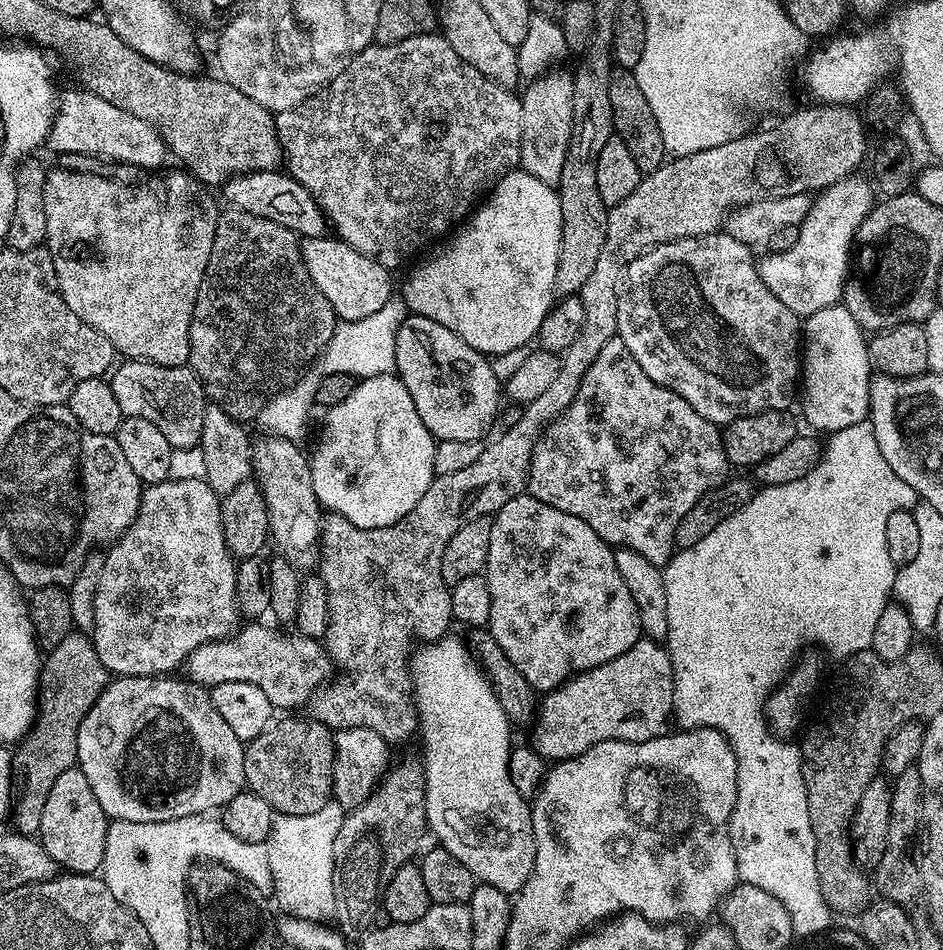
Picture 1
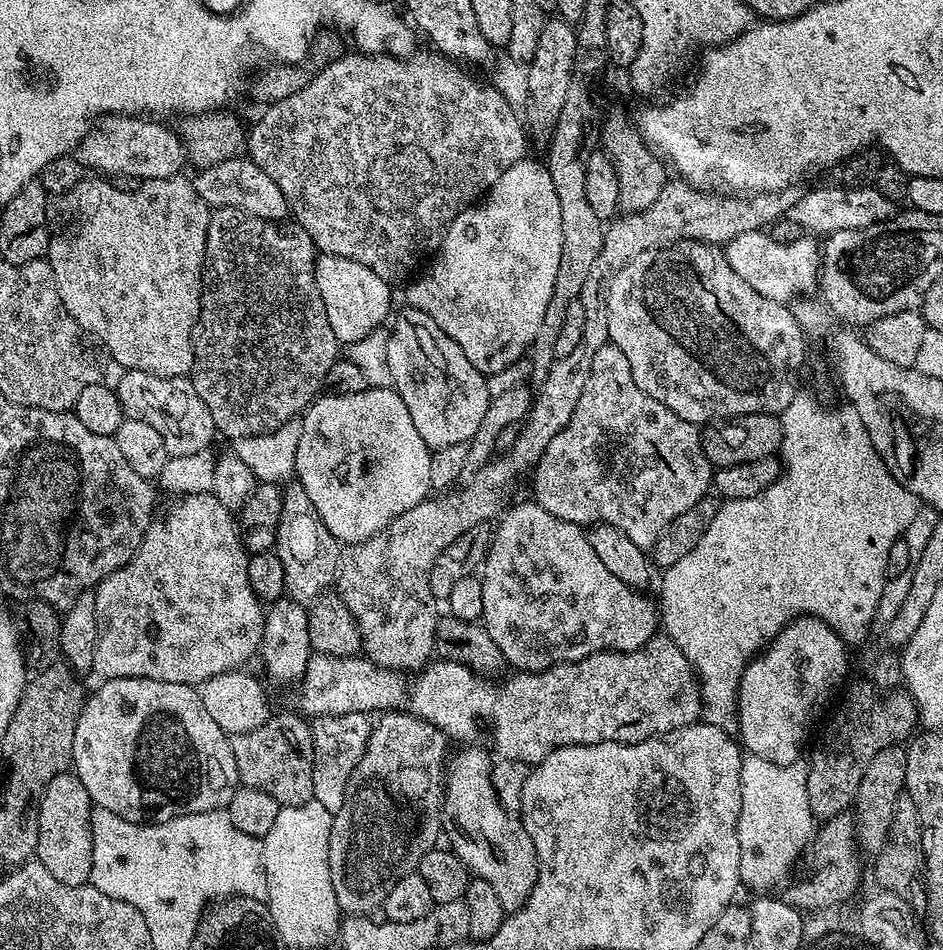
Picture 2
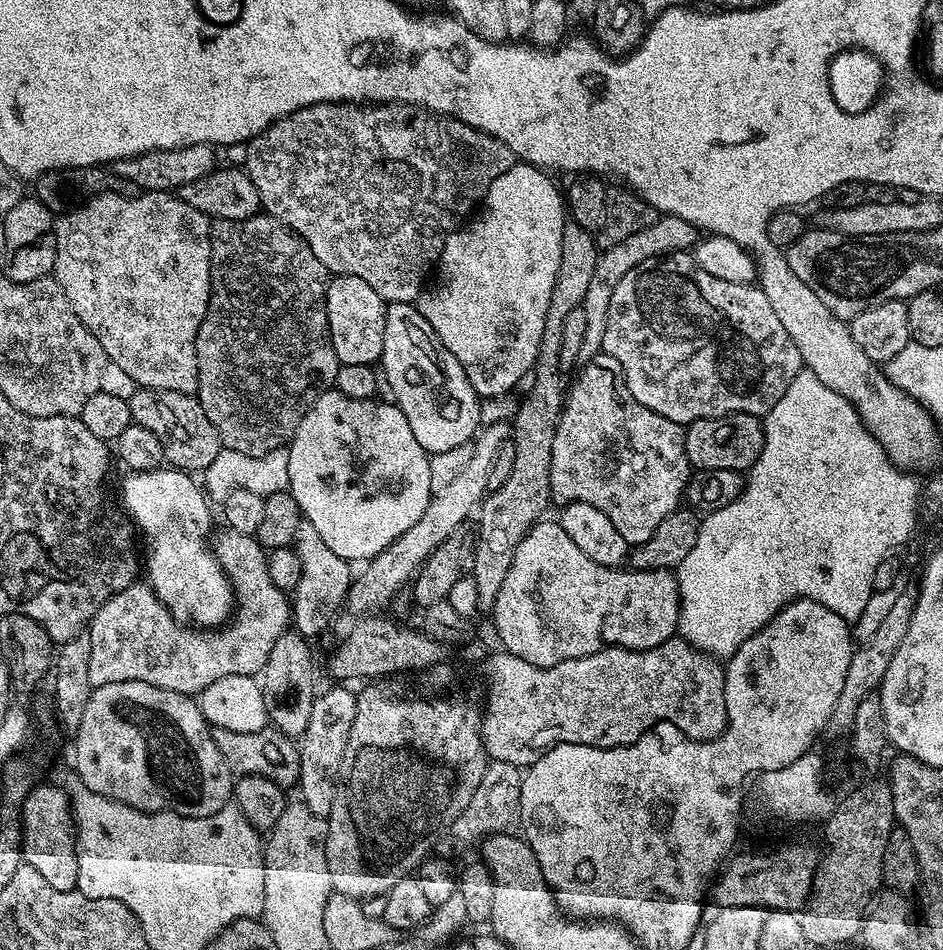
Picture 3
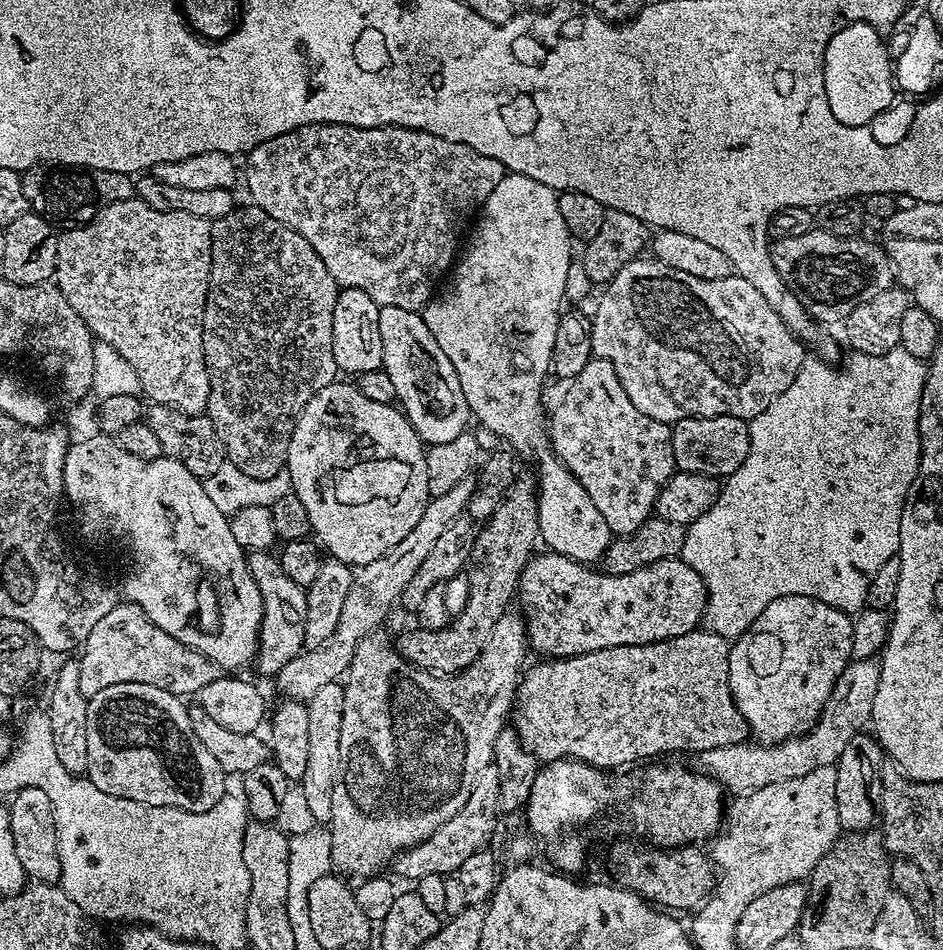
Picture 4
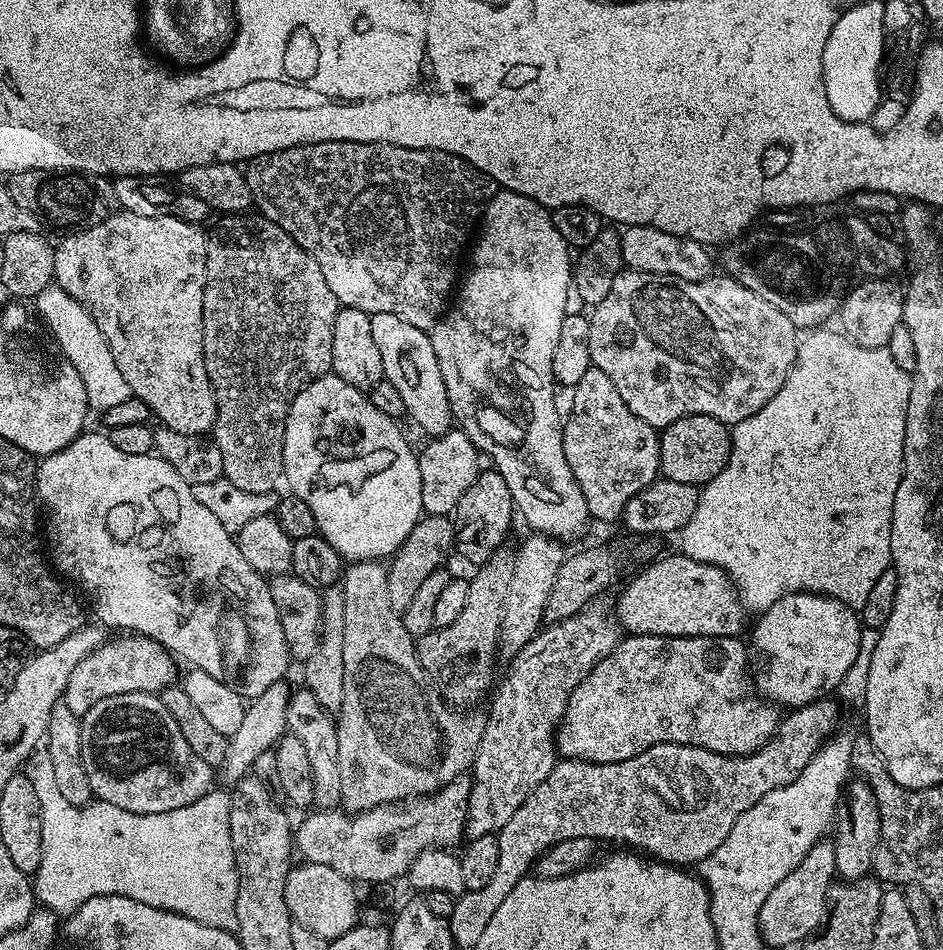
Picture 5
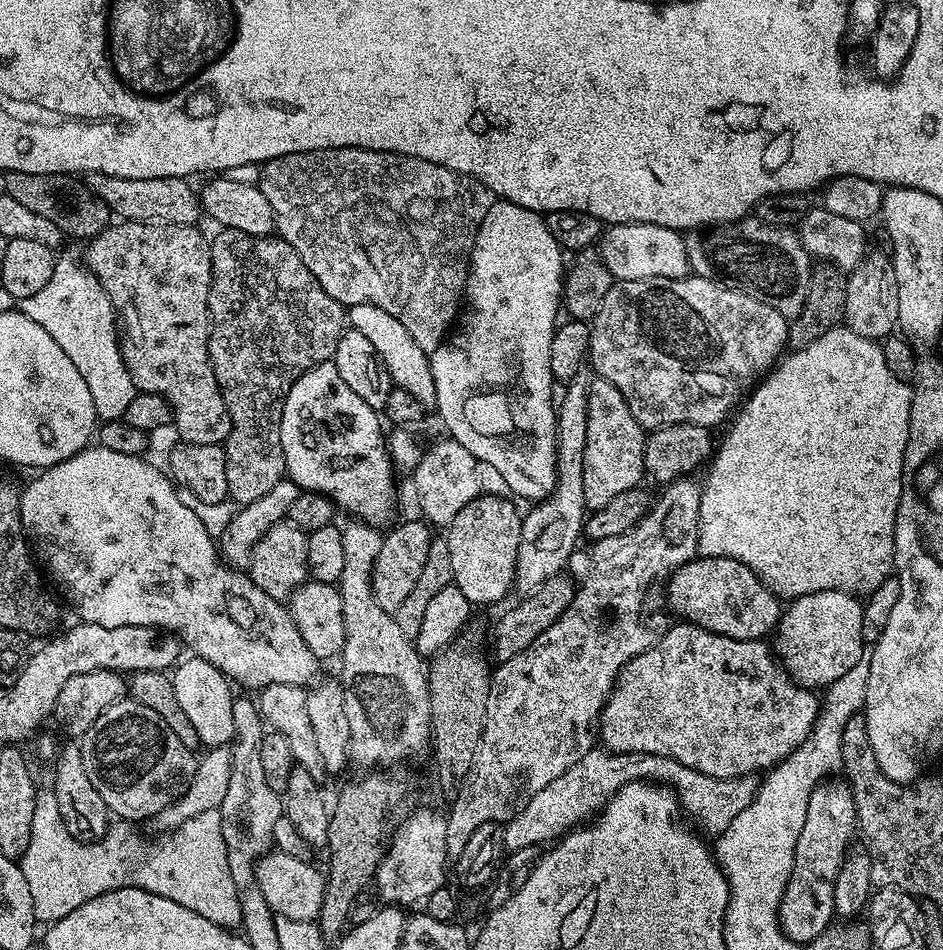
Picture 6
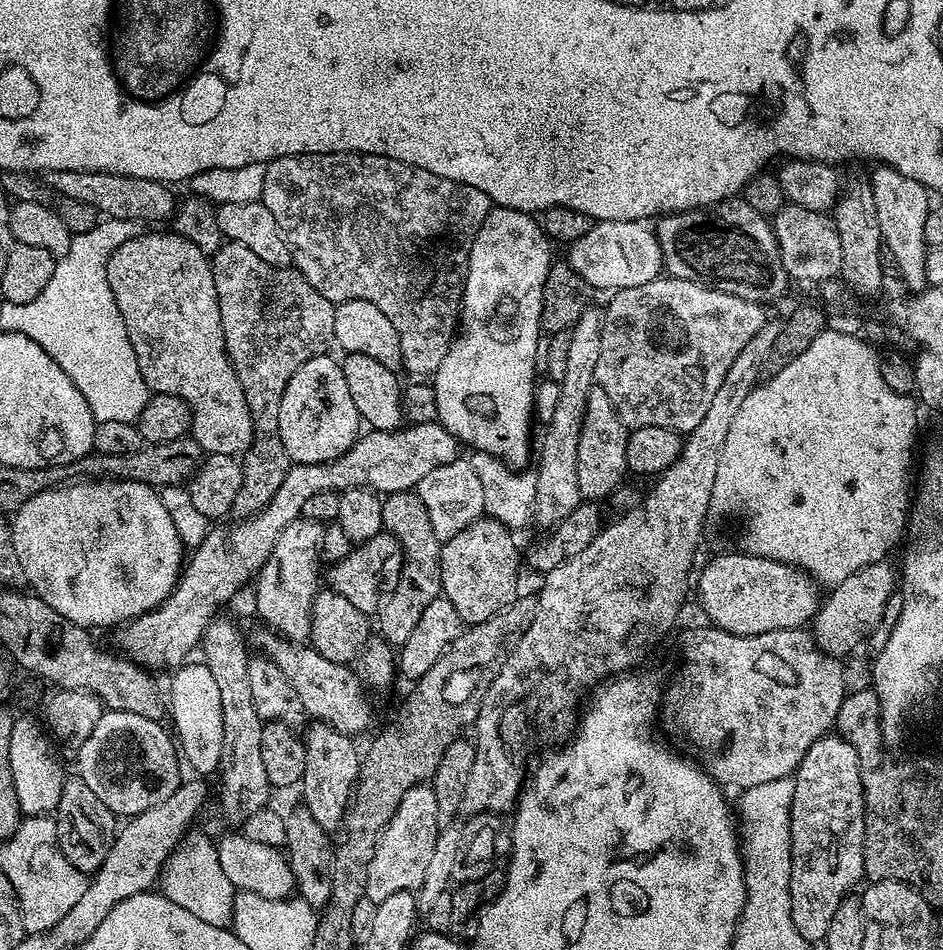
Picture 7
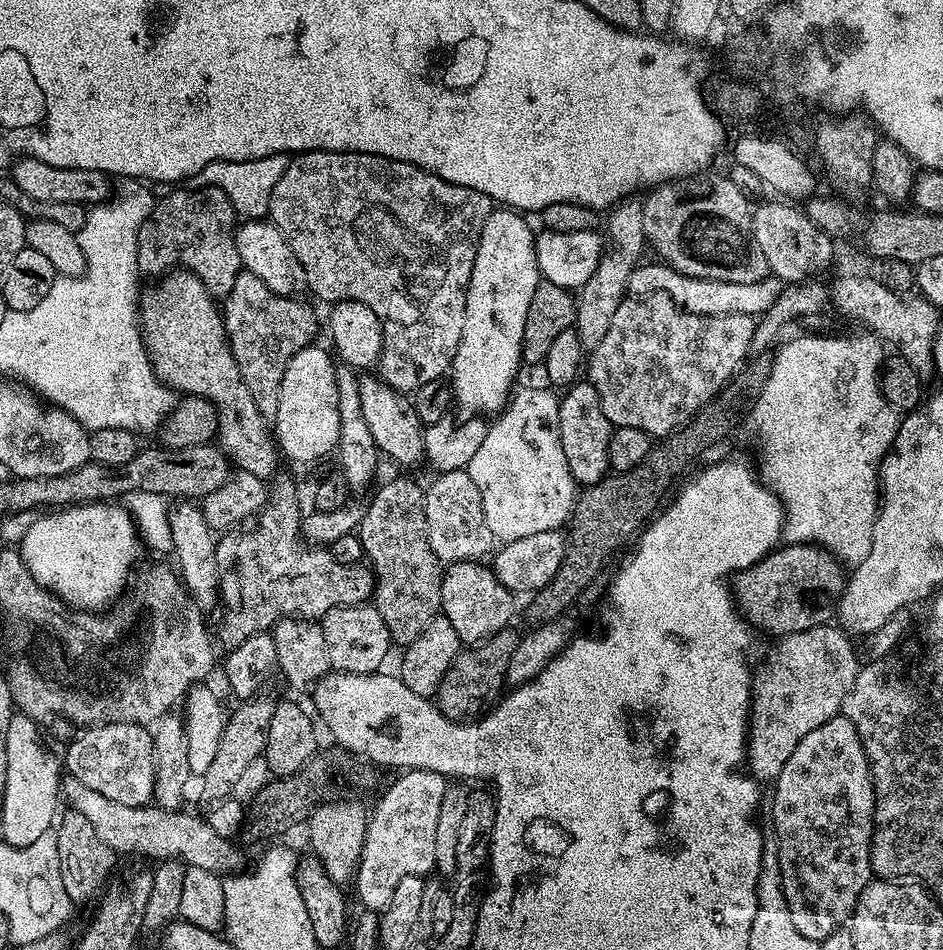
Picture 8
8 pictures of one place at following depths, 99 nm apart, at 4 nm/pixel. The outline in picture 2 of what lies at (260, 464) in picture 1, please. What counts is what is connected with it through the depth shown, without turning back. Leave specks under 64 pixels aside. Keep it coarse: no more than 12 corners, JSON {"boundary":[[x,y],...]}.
{"boundary":[[283,489],[274,551],[287,595],[310,606],[337,583],[342,544],[310,494]]}

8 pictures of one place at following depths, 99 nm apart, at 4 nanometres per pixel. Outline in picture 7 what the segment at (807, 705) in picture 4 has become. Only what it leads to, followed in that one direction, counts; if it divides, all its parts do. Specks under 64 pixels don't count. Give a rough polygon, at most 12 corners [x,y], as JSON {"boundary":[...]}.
{"boundary":[[888,562],[835,585],[810,624],[827,656],[867,641],[898,588]]}

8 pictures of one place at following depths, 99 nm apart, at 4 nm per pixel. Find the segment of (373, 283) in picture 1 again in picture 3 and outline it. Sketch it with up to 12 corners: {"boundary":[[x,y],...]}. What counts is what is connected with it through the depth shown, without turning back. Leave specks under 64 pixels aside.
{"boundary":[[333,275],[326,318],[341,364],[383,357],[386,301]]}

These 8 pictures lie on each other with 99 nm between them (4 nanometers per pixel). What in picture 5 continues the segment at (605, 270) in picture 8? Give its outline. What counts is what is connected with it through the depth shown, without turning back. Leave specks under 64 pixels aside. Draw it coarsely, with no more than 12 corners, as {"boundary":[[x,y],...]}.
{"boundary":[[528,534],[515,549],[498,652],[511,658],[544,621],[566,555]]}

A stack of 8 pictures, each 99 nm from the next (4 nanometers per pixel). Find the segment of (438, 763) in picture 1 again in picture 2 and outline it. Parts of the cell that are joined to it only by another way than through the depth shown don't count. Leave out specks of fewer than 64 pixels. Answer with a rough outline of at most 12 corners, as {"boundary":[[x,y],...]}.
{"boundary":[[493,757],[446,764],[442,828],[505,913],[536,885],[534,842],[503,808]]}

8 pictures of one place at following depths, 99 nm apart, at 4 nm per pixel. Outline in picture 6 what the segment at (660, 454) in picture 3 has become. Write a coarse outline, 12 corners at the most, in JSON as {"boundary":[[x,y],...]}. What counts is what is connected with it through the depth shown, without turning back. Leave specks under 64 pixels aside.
{"boundary":[[610,382],[588,386],[589,509],[645,479],[646,429]]}

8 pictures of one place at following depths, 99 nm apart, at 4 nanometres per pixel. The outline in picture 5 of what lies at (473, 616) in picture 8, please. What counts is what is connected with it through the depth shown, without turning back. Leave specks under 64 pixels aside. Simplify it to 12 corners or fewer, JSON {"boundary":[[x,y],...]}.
{"boundary":[[481,471],[452,515],[456,550],[479,566],[515,517],[506,480]]}

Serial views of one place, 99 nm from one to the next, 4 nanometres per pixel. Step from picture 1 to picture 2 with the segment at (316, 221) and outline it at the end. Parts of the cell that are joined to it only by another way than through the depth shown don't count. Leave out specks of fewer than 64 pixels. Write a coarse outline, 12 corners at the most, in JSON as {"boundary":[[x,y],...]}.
{"boundary":[[250,158],[195,173],[209,209],[233,208],[284,222],[278,182]]}

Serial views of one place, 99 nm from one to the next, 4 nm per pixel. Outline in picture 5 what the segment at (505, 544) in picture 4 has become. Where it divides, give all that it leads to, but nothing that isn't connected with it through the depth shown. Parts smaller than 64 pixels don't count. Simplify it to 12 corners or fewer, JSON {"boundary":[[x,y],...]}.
{"boundary":[[515,551],[468,580],[462,614],[416,640],[423,675],[457,709],[493,685]]}

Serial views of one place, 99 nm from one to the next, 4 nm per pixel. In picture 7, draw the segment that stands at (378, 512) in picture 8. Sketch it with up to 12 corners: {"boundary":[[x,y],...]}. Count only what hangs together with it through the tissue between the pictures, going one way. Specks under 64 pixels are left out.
{"boundary":[[415,490],[385,495],[382,522],[404,548],[378,613],[387,643],[410,638],[442,595],[442,542]]}

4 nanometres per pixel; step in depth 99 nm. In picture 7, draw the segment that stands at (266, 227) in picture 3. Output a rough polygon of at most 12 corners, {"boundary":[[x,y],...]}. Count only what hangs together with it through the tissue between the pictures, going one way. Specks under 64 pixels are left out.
{"boundary":[[242,242],[210,256],[224,348],[250,418],[231,515],[290,461],[278,406],[333,347],[336,305]]}

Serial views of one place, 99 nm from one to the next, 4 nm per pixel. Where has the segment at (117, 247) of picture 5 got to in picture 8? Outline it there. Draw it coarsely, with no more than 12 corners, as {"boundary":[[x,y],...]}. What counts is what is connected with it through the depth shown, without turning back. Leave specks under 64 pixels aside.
{"boundary":[[173,270],[138,300],[154,374],[216,408],[218,447],[267,481],[282,453],[217,301]]}

